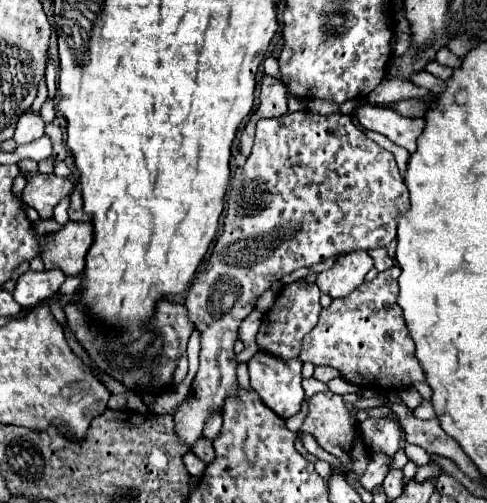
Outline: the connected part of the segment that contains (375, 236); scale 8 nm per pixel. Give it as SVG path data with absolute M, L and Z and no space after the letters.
M304 110L284 114L280 118L260 120L256 124L252 154L244 166L236 168L226 202L228 210L224 230L218 236L208 262L204 264L204 274L198 274L186 298L188 316L202 332L200 368L192 380L188 396L174 408L172 418L176 424L176 436L188 446L188 450L192 450L196 440L204 438L202 432L208 418L220 414L226 398L238 394L240 386L236 378L238 362L234 342L238 338L240 322L254 310L258 296L268 290L270 284L302 266L312 266L356 250L386 248L396 238L398 218L410 208L410 192L400 176L392 152L366 138L364 132L354 124L352 116L320 116Z

